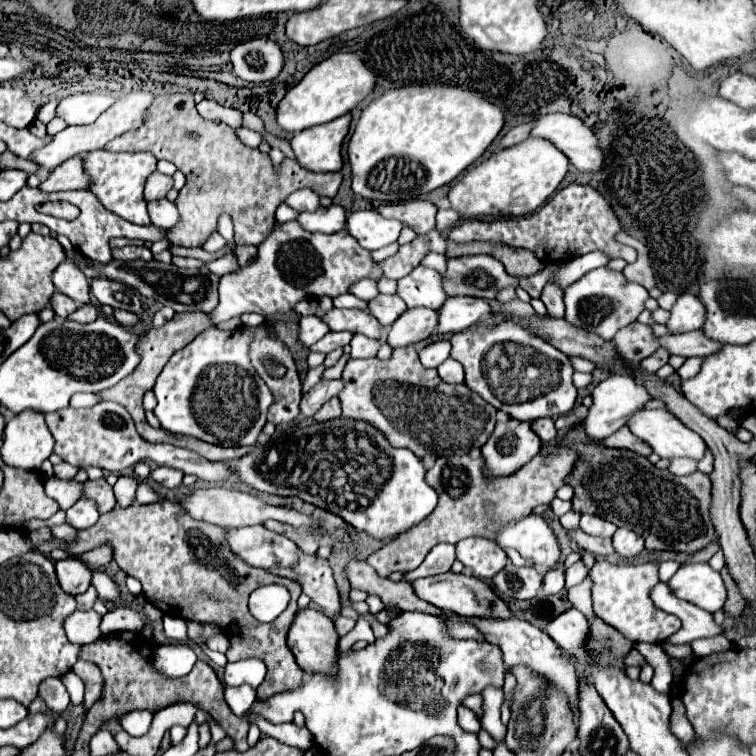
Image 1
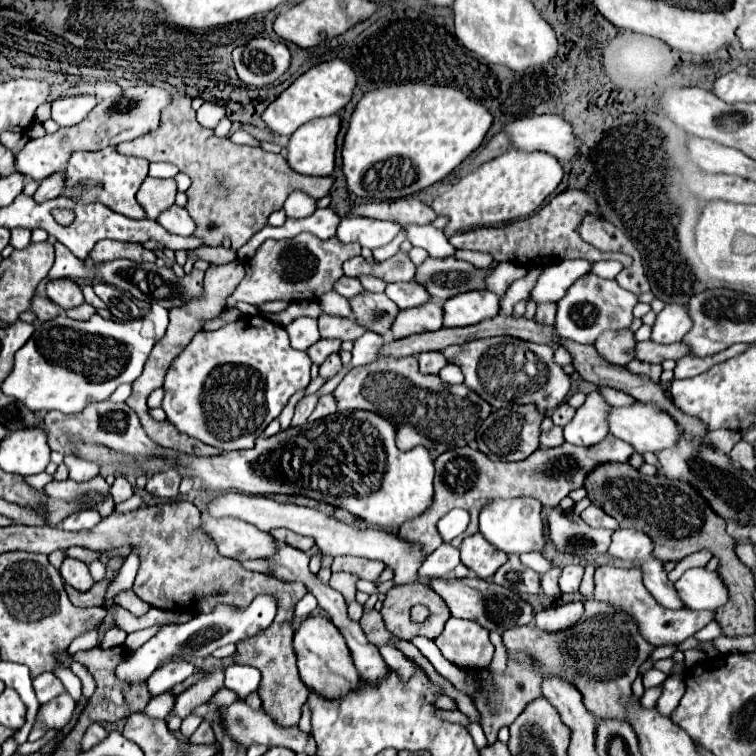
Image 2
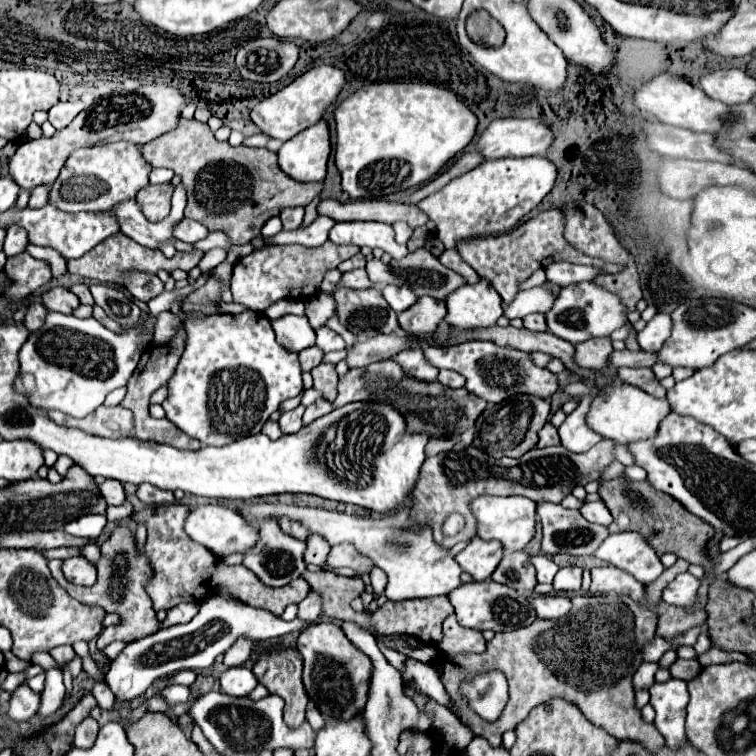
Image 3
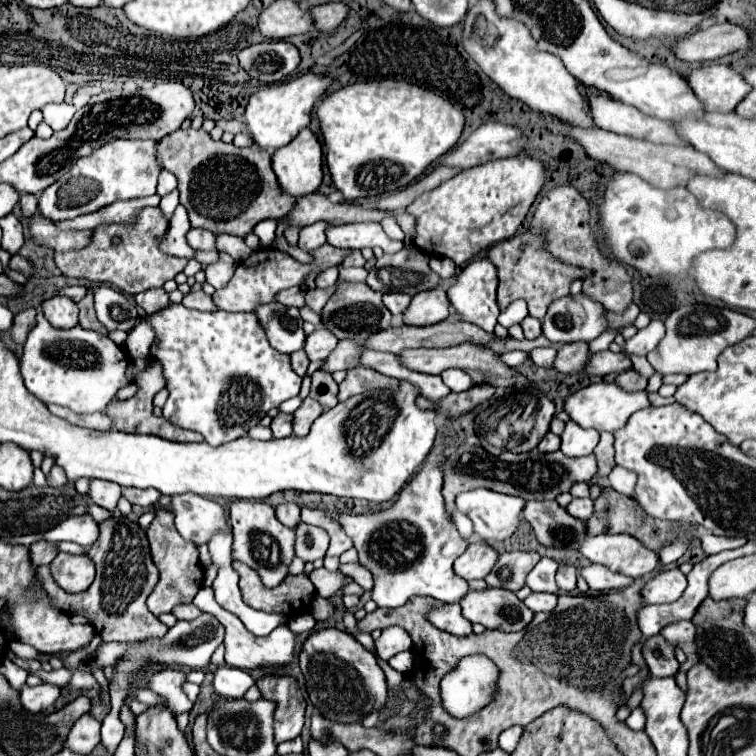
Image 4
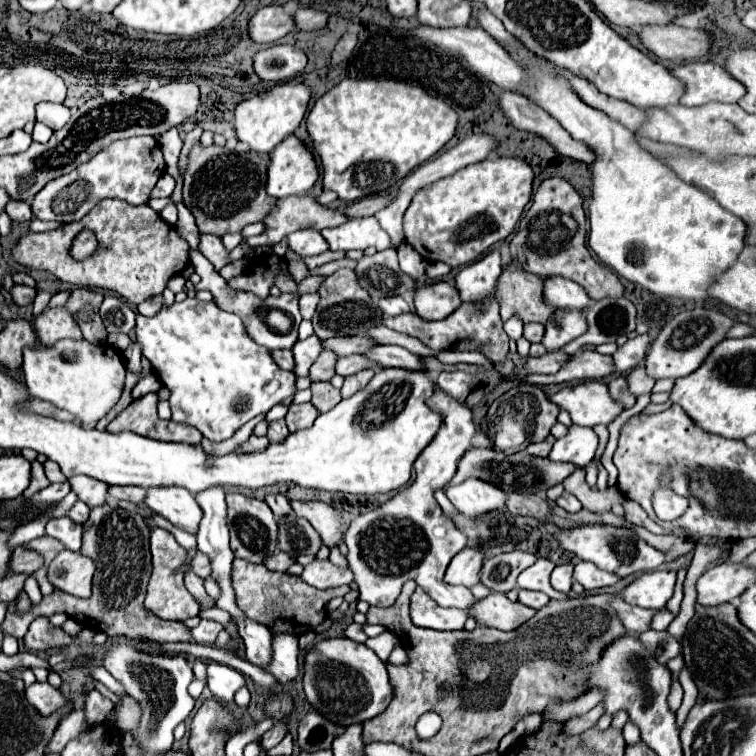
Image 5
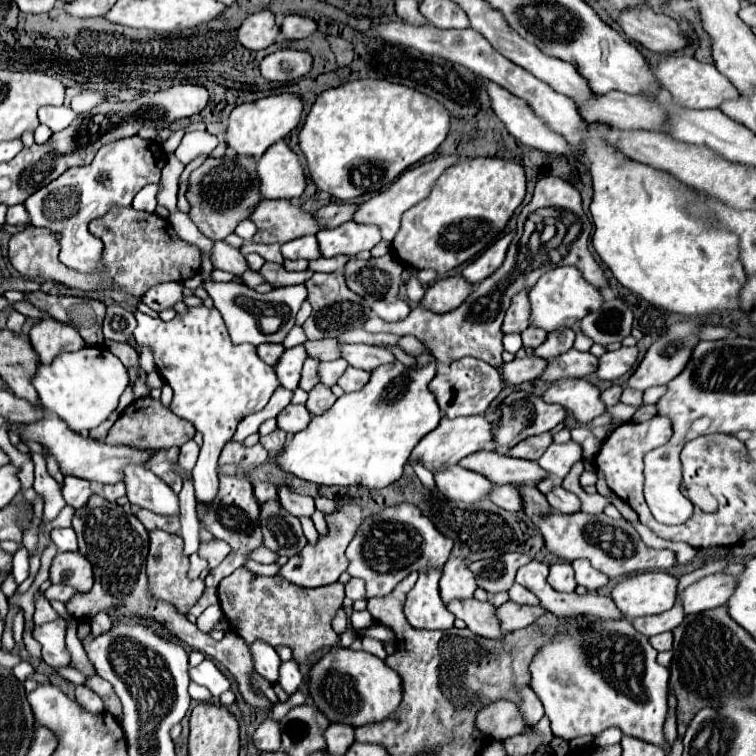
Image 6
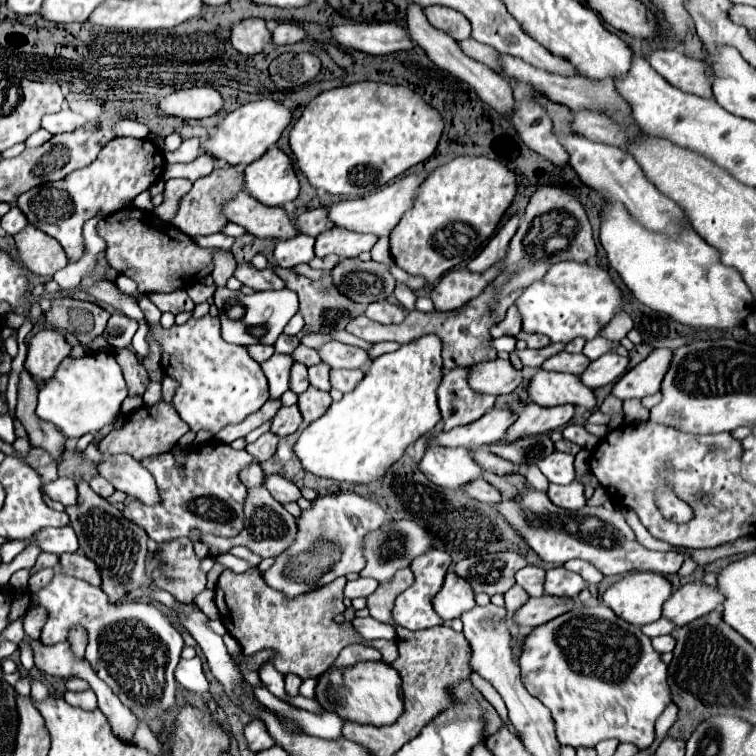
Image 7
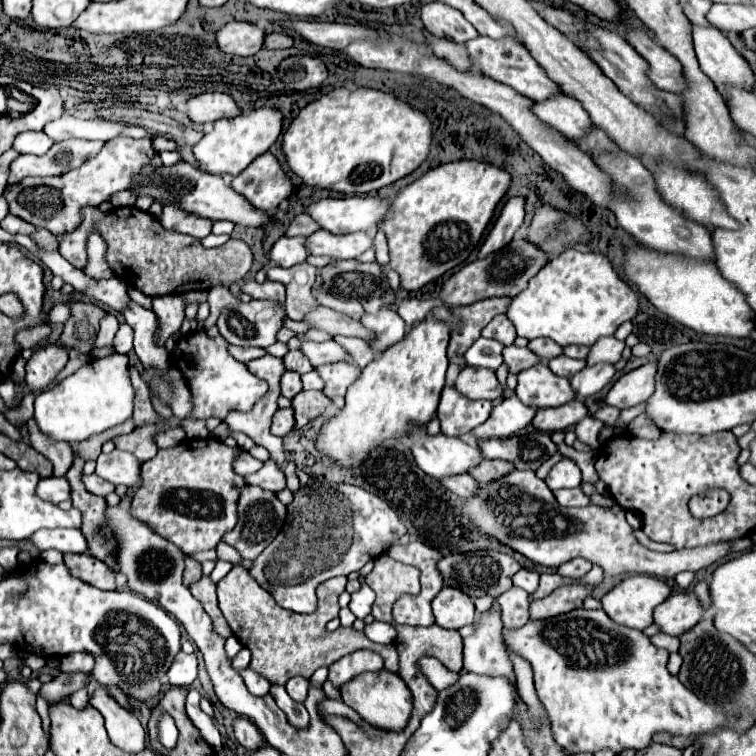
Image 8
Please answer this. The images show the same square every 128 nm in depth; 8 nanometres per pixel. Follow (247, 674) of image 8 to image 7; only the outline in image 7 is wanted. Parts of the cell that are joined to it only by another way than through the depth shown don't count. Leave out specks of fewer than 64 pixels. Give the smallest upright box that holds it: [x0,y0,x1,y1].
[254,686,342,740]

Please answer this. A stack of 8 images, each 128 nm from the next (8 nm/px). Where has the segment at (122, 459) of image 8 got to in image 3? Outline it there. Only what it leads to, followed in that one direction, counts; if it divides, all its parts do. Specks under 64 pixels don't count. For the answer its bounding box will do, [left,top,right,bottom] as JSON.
[186,504,258,556]

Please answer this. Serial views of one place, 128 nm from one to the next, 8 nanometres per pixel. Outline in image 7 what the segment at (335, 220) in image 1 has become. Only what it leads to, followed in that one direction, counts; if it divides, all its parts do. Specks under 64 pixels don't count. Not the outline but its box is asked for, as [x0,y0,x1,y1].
[274,236,314,268]

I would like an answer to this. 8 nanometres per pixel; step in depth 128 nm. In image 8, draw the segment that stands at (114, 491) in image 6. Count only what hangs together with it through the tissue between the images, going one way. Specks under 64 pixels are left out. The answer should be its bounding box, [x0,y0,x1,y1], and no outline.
[82,474,114,496]

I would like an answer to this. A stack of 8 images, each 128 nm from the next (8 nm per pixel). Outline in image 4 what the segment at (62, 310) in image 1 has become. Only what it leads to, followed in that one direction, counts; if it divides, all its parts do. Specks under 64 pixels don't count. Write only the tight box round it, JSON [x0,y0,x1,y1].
[12,308,36,344]

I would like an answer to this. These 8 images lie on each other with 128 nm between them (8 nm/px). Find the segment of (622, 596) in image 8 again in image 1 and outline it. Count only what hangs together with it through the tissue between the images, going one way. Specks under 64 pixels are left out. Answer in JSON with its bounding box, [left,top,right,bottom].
[668,562,726,612]

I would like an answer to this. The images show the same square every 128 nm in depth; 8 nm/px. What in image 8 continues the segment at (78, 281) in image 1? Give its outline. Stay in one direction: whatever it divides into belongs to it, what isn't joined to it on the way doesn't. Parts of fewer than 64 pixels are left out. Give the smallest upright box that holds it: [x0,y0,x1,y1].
[26,344,68,392]

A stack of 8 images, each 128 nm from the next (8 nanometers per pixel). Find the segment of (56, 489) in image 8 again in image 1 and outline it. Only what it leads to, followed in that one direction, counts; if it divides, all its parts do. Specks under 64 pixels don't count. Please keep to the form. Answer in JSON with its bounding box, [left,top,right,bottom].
[114,476,138,508]

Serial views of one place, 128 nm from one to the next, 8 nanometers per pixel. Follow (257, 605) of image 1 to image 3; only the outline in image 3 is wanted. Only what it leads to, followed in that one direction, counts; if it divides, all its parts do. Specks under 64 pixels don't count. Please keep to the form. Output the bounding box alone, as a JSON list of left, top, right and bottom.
[104,596,304,700]

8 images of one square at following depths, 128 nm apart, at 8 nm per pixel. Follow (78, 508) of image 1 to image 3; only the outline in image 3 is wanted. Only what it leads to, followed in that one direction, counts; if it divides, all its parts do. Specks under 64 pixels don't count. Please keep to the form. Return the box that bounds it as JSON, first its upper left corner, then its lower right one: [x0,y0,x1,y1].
[64,514,106,538]

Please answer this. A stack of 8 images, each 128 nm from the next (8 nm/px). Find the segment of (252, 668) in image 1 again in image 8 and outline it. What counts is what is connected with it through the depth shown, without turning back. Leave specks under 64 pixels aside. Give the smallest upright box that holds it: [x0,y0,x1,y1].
[168,652,198,686]

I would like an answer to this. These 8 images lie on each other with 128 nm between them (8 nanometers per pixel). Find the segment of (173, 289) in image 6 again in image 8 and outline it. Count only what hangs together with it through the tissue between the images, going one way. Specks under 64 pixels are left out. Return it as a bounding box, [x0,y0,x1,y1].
[154,296,184,346]

